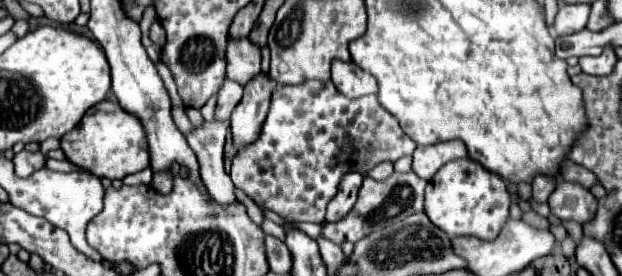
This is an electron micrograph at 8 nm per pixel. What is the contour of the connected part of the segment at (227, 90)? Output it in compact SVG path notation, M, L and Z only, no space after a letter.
M224 80L220 92L218 92L218 108L216 108L216 120L226 120L230 118L232 110L242 98L242 86L234 80Z

